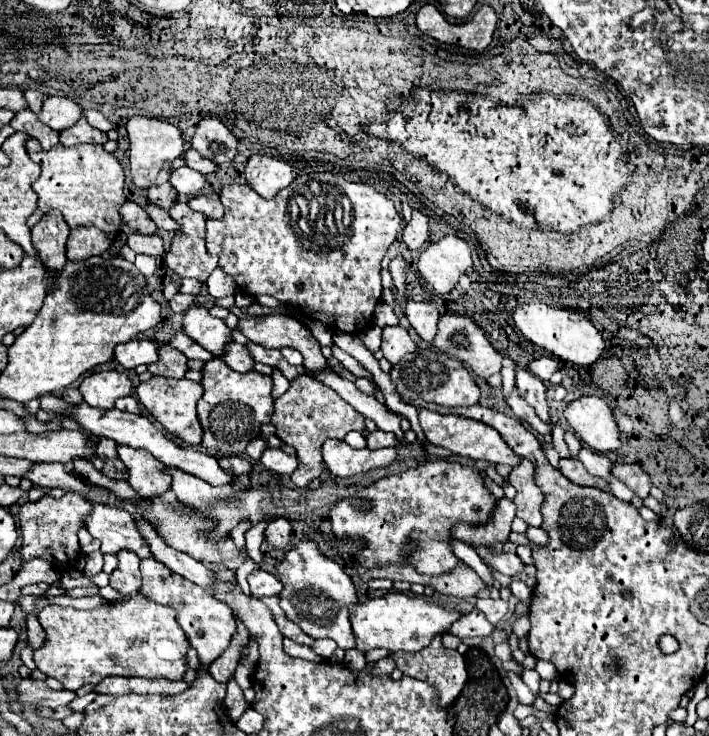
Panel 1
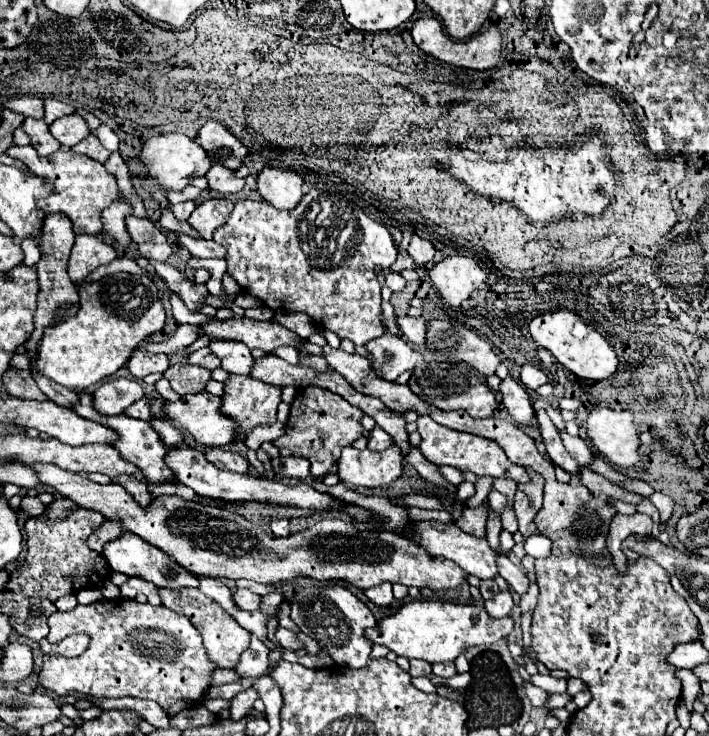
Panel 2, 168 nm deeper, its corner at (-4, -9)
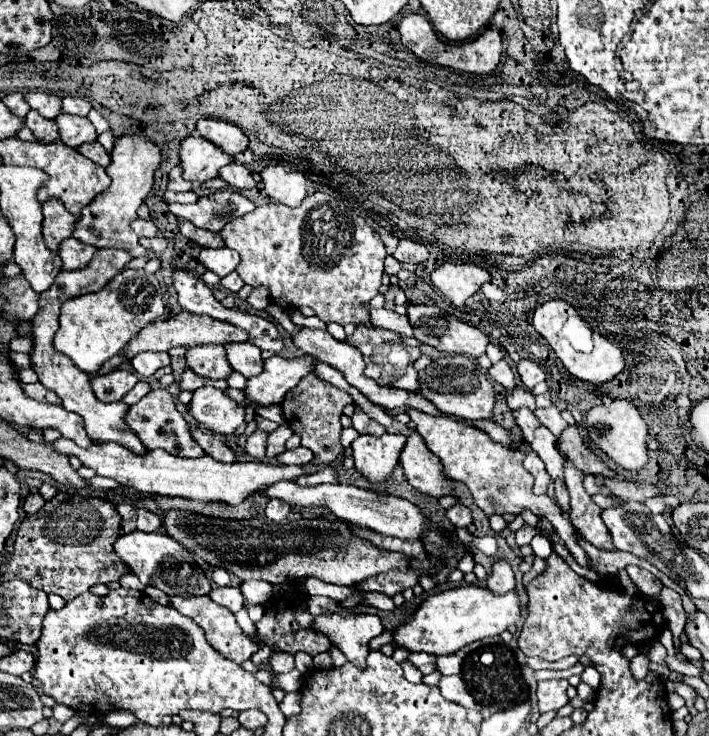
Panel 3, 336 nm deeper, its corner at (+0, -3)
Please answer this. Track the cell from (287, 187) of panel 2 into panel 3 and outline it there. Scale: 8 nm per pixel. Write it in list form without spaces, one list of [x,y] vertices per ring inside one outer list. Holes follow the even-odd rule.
[[[270,165],[262,173],[264,191],[274,203],[288,207],[298,207],[306,197],[306,177],[300,171],[288,169],[284,165]]]

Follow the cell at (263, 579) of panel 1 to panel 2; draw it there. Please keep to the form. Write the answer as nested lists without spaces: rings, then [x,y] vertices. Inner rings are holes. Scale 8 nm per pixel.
[[[236,589],[234,595],[236,595],[236,603],[240,603],[240,607],[244,607],[246,611],[254,611],[262,605],[262,597],[252,593],[250,589]]]

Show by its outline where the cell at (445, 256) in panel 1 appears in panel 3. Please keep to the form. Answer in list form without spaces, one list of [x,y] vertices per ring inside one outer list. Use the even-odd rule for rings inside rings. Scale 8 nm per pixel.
[[[444,263],[432,271],[430,279],[434,287],[438,287],[456,307],[462,307],[468,297],[472,297],[486,281],[490,281],[490,273],[476,265]]]

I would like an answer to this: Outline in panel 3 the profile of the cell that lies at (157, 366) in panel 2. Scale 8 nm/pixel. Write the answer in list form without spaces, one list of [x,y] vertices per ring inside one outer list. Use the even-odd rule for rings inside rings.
[[[140,353],[130,363],[138,375],[152,377],[160,367],[170,365],[170,355],[168,353]]]

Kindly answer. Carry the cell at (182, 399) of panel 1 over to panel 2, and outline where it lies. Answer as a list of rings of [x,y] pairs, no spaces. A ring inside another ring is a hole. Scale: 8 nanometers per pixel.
[[[208,391],[182,395],[178,401],[164,401],[162,411],[166,413],[166,419],[180,425],[184,431],[188,431],[196,439],[196,443],[204,447],[222,447],[222,445],[232,443],[234,439],[234,423],[220,413],[220,397]]]

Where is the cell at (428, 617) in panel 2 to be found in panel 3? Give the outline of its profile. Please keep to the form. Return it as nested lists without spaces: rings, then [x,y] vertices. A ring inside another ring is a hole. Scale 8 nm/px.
[[[458,585],[450,591],[430,595],[412,619],[394,633],[394,643],[408,651],[424,651],[430,655],[452,655],[468,643],[504,633],[520,619],[520,599],[516,589],[496,595],[480,585]]]

